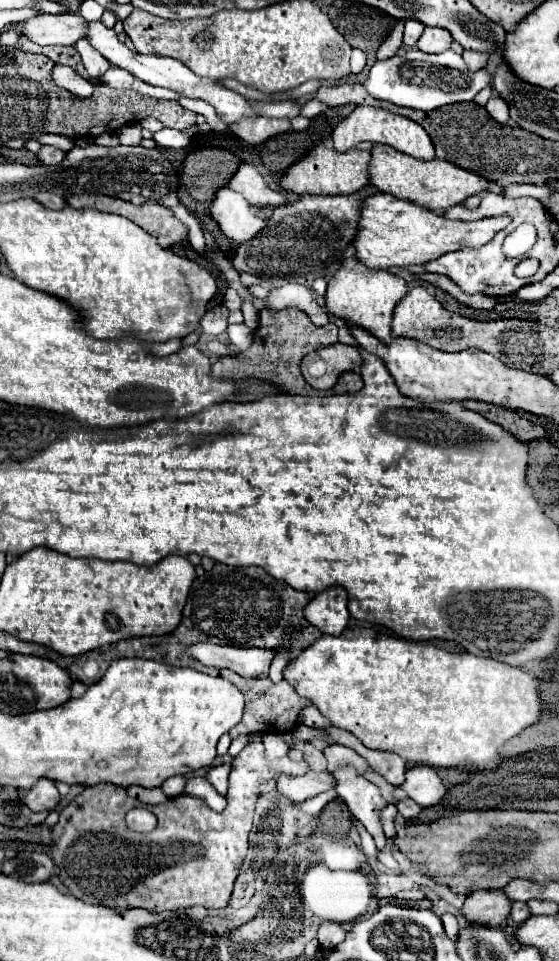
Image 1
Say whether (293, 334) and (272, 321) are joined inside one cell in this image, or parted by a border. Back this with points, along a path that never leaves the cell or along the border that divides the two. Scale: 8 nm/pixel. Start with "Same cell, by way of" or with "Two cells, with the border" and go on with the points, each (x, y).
Same cell, by way of (286, 321)

